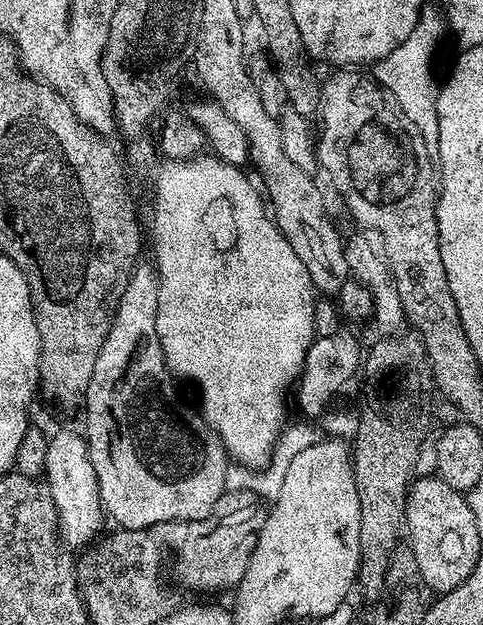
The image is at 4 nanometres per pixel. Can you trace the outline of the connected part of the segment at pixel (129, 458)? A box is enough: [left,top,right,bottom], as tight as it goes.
[84,263,228,530]

